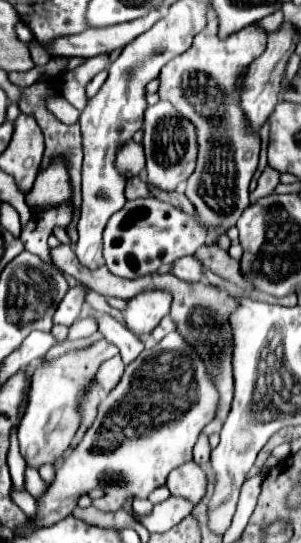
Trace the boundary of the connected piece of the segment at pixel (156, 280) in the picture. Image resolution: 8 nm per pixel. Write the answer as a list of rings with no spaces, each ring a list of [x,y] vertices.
[[[59,244],[57,248],[51,250],[53,262],[69,276],[75,276],[77,280],[81,280],[83,284],[87,284],[89,288],[93,288],[95,292],[103,294],[103,296],[119,296],[123,300],[129,300],[145,290],[167,290],[173,296],[171,302],[171,318],[177,326],[177,332],[183,336],[183,340],[187,344],[191,344],[195,348],[195,352],[199,354],[199,358],[203,358],[203,364],[207,368],[207,374],[211,376],[211,380],[215,382],[217,390],[219,390],[219,406],[217,406],[217,420],[225,420],[229,414],[229,406],[233,400],[233,366],[231,366],[231,354],[233,354],[233,334],[231,334],[231,324],[229,324],[229,316],[231,312],[235,312],[239,308],[239,300],[235,296],[231,296],[225,290],[219,290],[213,284],[205,284],[205,282],[183,282],[181,278],[175,278],[175,274],[147,274],[143,278],[135,278],[135,280],[123,280],[119,276],[113,276],[107,266],[101,266],[97,270],[87,270],[83,264],[77,262],[77,256],[73,252],[71,246]]]

